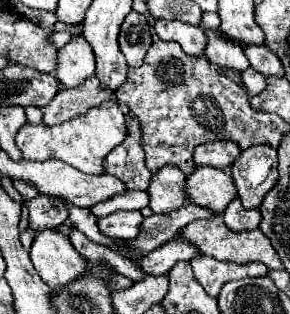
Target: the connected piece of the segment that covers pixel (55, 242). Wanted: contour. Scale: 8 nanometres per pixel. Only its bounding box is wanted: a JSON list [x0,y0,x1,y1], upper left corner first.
[31,230,89,290]

